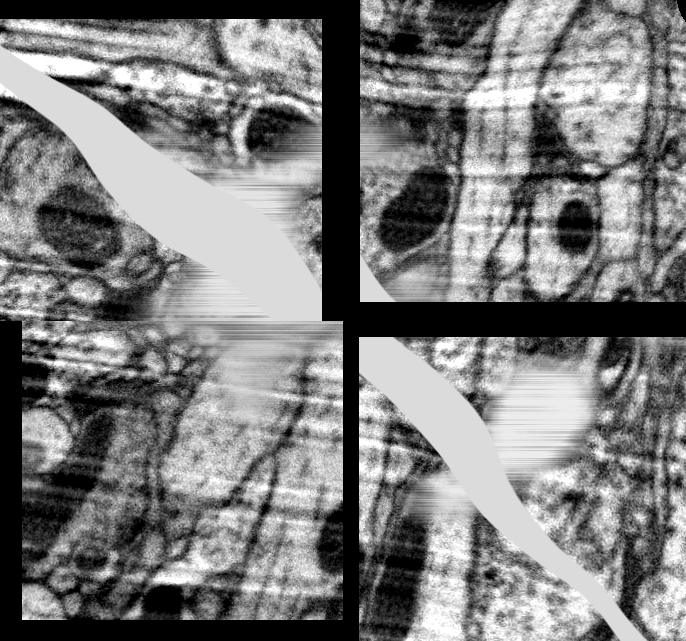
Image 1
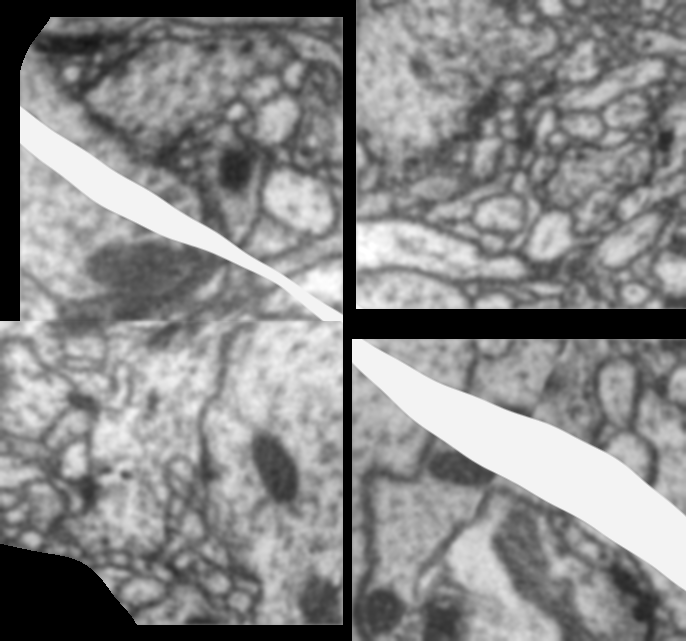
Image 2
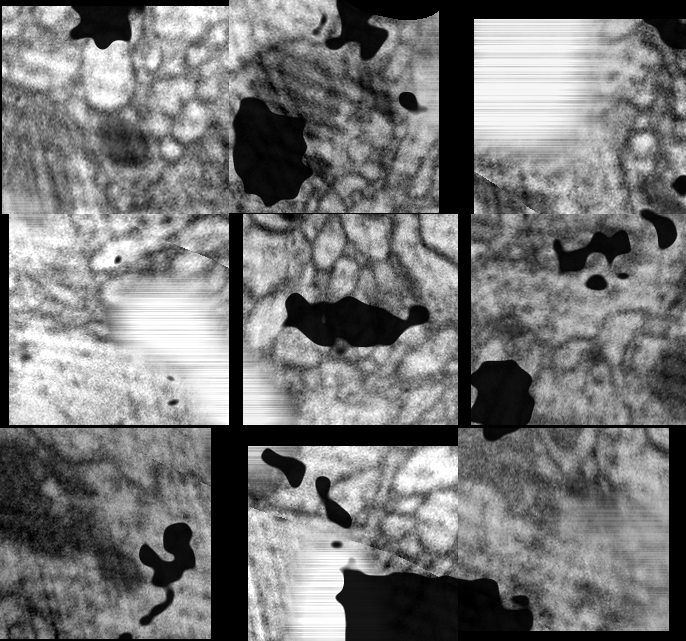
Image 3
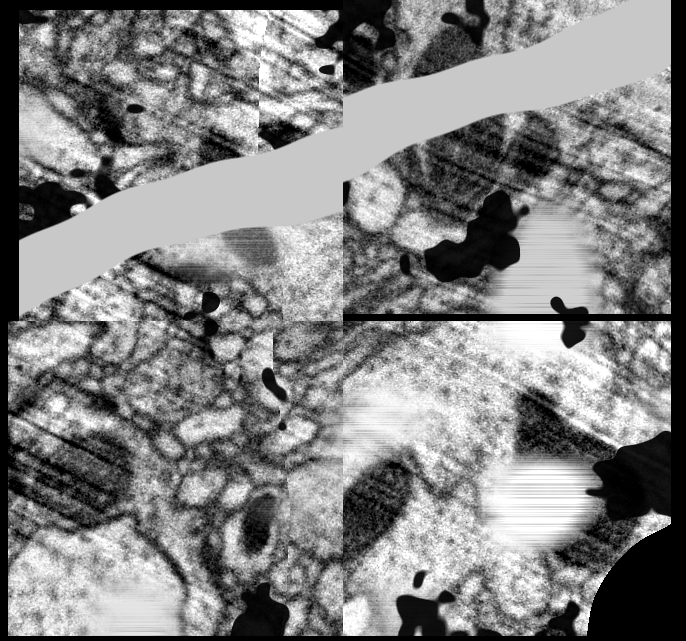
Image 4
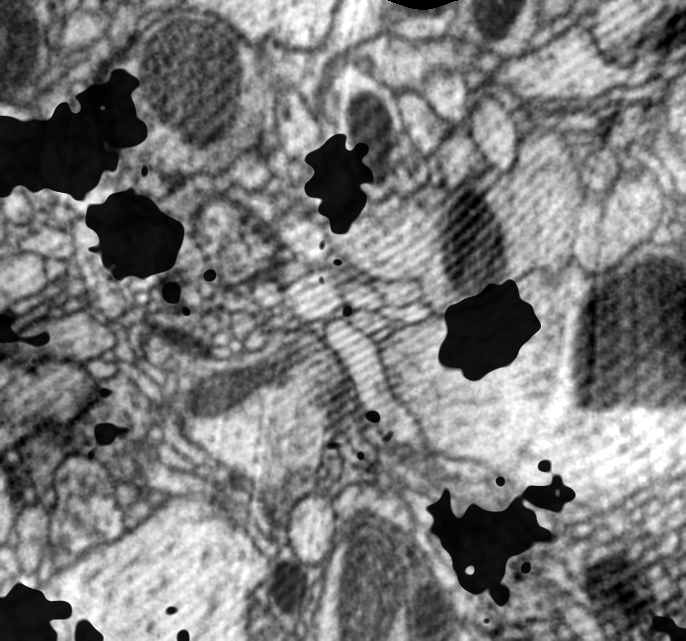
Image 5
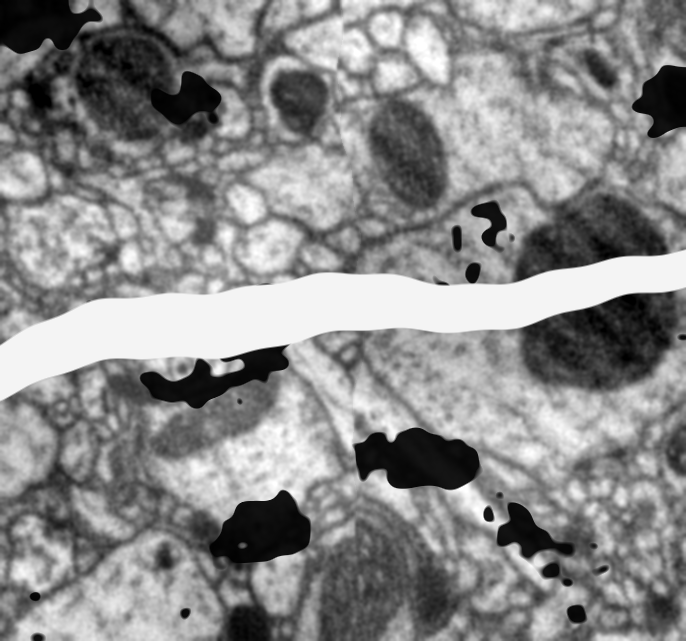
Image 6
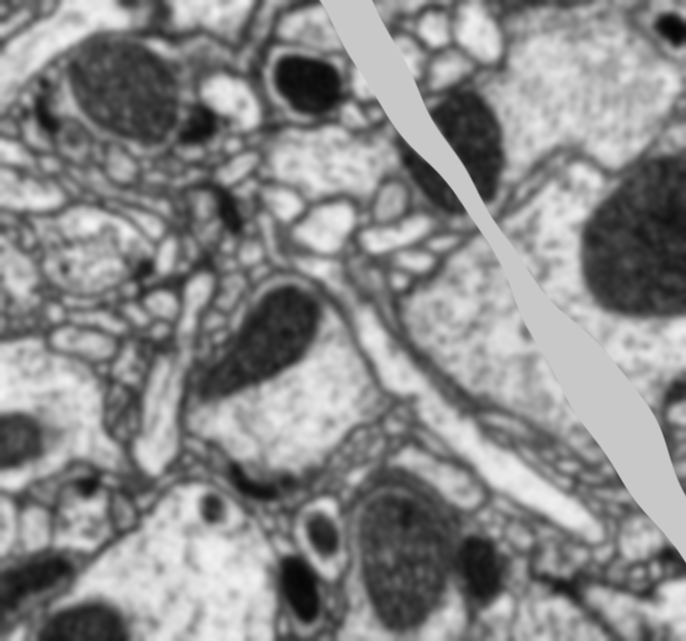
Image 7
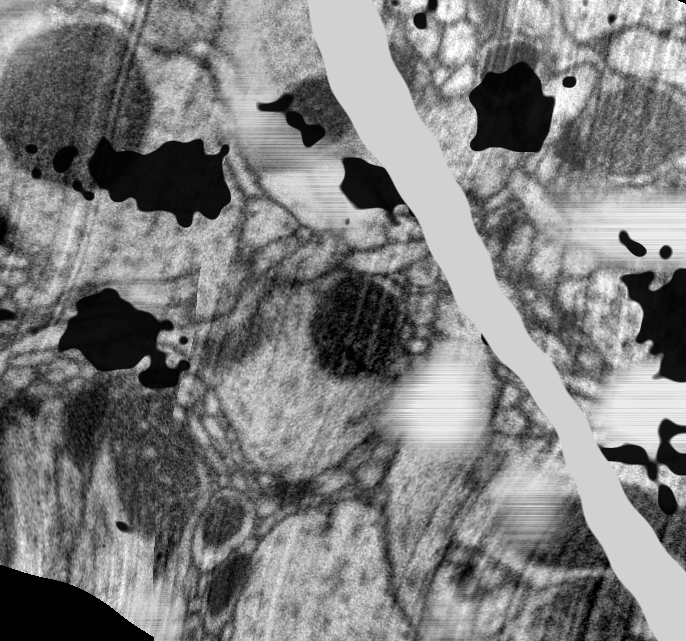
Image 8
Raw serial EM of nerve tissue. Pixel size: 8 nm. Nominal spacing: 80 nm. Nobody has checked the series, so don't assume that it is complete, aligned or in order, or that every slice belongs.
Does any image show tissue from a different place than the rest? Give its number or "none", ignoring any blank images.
1

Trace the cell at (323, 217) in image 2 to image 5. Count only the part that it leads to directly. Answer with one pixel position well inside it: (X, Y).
(312, 526)

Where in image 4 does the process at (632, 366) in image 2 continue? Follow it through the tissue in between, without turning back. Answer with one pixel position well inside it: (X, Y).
(339, 592)

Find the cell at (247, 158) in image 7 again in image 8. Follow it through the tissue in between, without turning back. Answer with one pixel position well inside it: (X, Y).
(552, 234)

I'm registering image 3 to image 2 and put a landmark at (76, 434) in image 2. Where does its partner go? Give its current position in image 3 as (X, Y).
(562, 354)

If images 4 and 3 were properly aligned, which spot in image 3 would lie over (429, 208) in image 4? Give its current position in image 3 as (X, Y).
(52, 89)

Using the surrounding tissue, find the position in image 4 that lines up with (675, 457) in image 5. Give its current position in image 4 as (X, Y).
(637, 411)

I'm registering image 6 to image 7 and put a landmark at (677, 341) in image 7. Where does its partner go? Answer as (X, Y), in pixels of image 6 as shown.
(599, 416)

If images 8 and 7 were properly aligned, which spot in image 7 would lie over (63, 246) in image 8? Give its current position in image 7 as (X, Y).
(638, 368)

